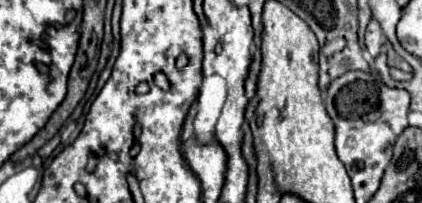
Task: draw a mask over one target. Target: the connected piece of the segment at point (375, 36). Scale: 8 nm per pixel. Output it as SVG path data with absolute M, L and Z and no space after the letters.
M372 20L366 30L366 50L372 54L372 58L376 58L380 52L380 46L382 46L382 30L380 30L380 24Z

